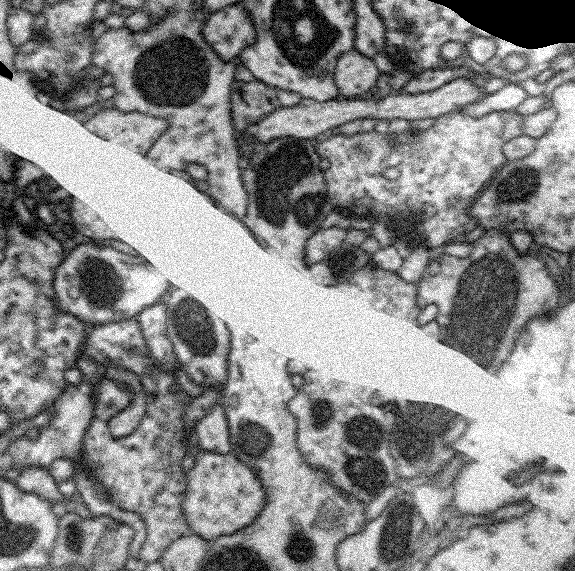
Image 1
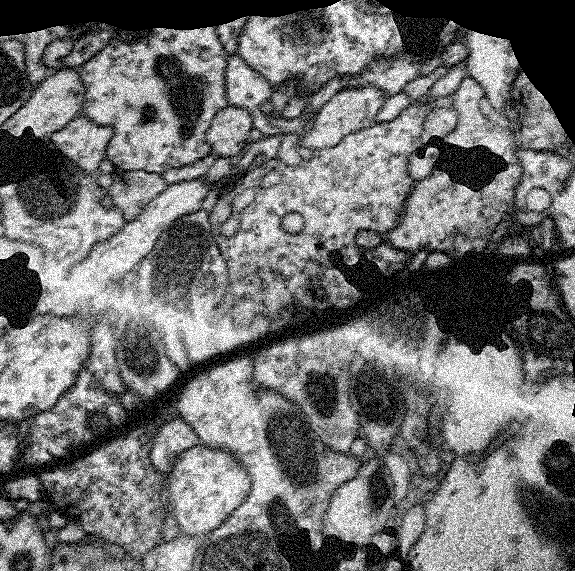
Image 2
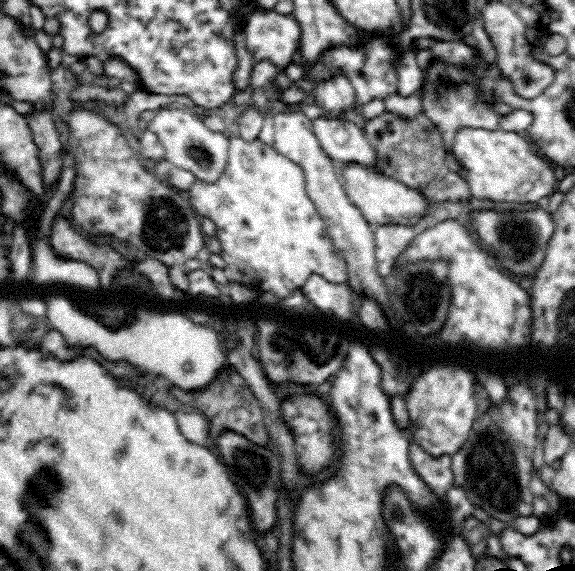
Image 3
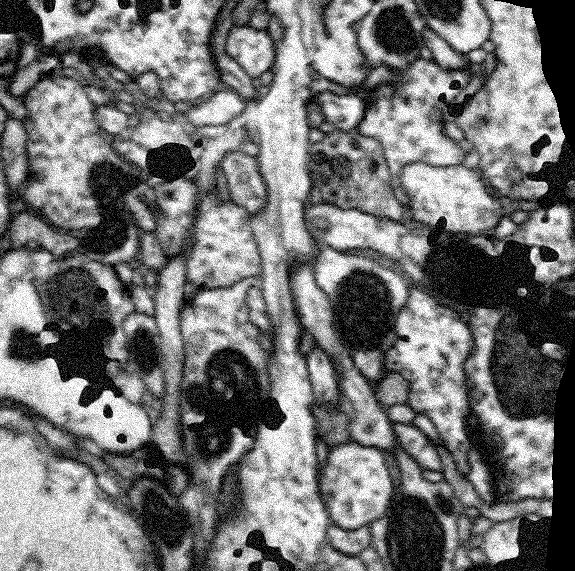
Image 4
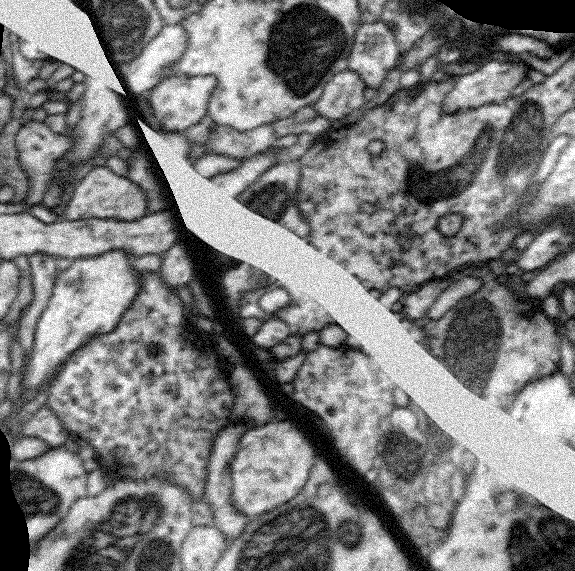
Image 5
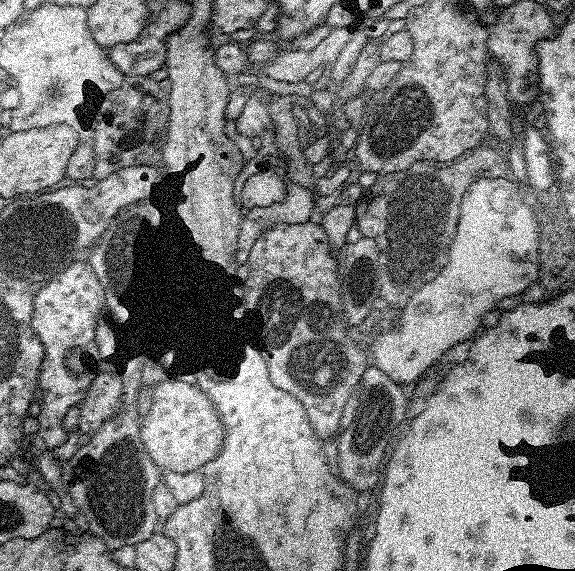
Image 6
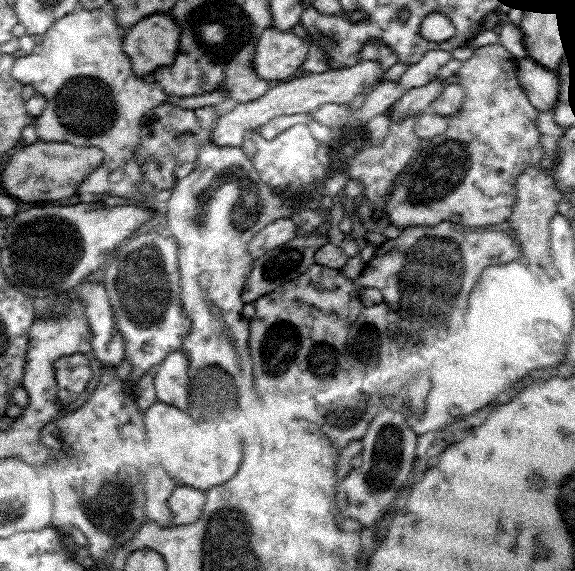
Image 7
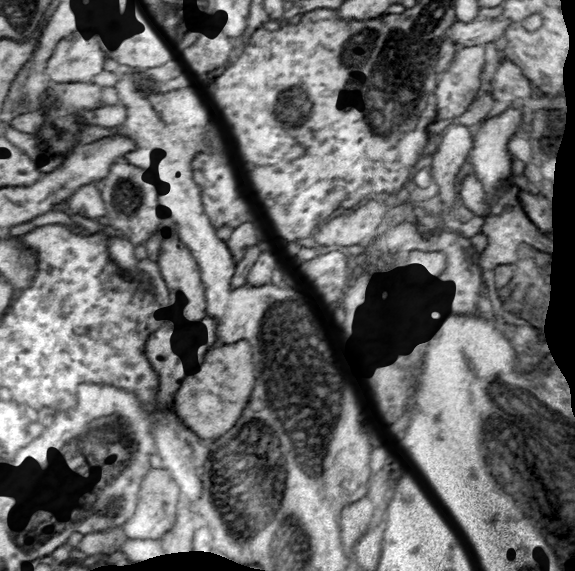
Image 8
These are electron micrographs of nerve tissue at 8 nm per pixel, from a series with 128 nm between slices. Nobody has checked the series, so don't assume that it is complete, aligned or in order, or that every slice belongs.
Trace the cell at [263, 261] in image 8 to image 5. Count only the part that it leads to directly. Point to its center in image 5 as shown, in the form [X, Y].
[286, 372]

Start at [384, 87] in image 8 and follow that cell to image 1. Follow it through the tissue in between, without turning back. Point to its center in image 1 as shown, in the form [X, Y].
[444, 166]

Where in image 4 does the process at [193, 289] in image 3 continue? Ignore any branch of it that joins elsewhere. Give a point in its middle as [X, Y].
[141, 299]

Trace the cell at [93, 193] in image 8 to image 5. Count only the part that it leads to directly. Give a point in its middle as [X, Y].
[178, 265]

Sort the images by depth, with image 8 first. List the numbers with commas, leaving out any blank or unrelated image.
8, 5, 2, 1, 7, 6, 4, 3

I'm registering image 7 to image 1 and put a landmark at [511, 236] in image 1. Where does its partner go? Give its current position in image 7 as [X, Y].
[447, 218]

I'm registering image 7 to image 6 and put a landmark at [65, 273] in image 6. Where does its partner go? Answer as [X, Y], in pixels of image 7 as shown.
[74, 288]

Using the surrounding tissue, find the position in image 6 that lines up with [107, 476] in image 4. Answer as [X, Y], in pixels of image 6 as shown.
[416, 390]

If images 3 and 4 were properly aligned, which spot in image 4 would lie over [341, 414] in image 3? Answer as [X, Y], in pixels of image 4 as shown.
[265, 483]

